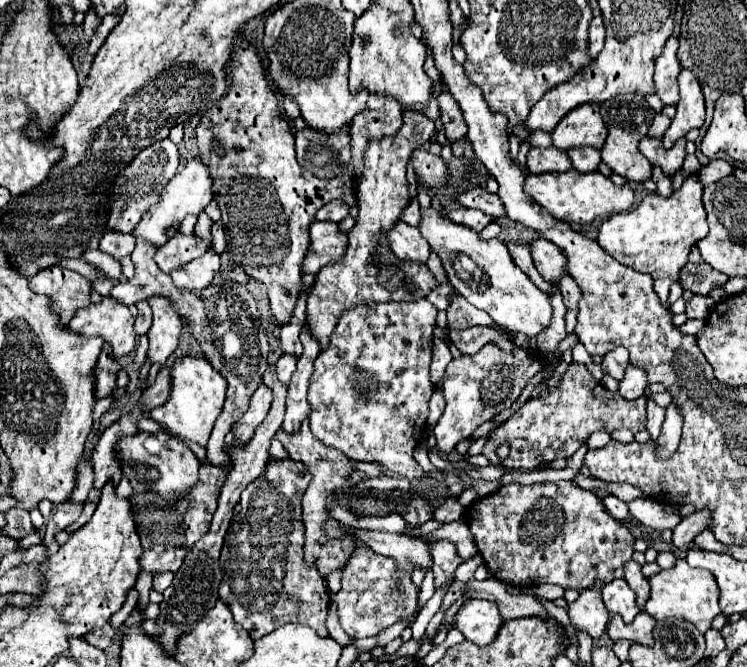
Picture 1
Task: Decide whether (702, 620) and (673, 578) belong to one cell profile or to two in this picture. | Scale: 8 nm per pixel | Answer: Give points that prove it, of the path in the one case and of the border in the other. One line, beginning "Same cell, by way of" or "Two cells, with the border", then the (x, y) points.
Same cell, by way of (699, 617), (693, 604)

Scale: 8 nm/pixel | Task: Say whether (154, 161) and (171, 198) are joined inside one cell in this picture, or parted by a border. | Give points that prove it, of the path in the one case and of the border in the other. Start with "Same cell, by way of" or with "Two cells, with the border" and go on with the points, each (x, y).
Two cells, with the border (132, 233), (141, 221), (141, 218), (148, 213), (149, 208), (160, 201), (161, 192), (164, 191), (165, 186), (175, 177), (182, 164)

